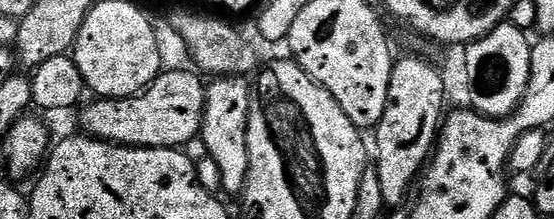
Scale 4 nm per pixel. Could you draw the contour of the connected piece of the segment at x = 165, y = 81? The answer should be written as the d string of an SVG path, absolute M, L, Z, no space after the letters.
M169 69L159 73L152 84L132 97L94 99L94 102L82 113L82 125L86 128L83 130L100 141L111 141L113 145L131 145L137 149L177 149L195 140L202 131L206 85L197 72L194 74L186 69Z

